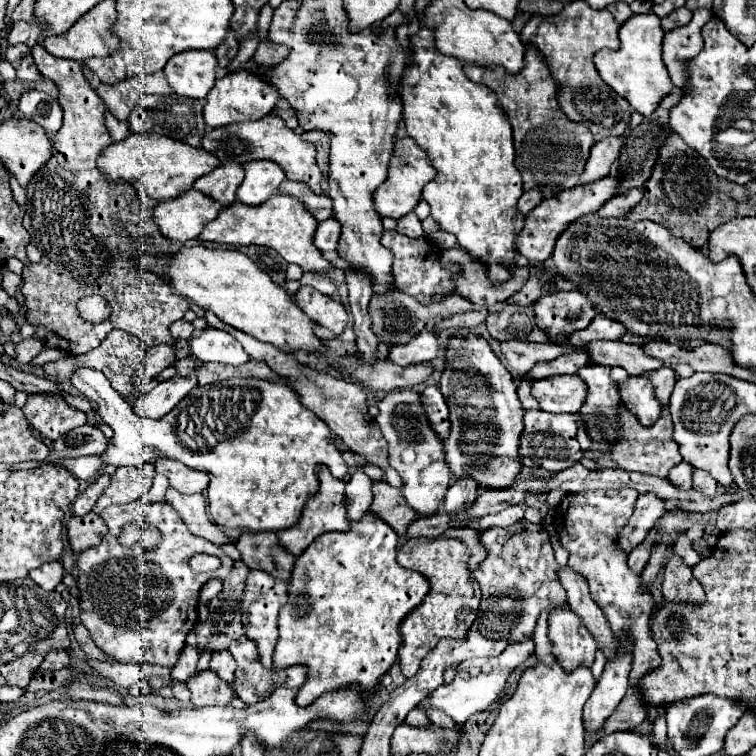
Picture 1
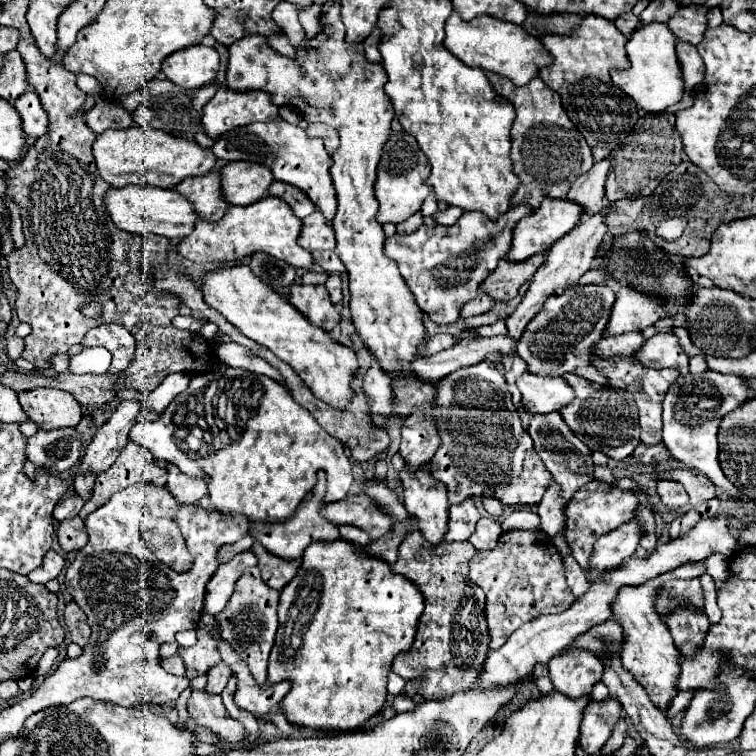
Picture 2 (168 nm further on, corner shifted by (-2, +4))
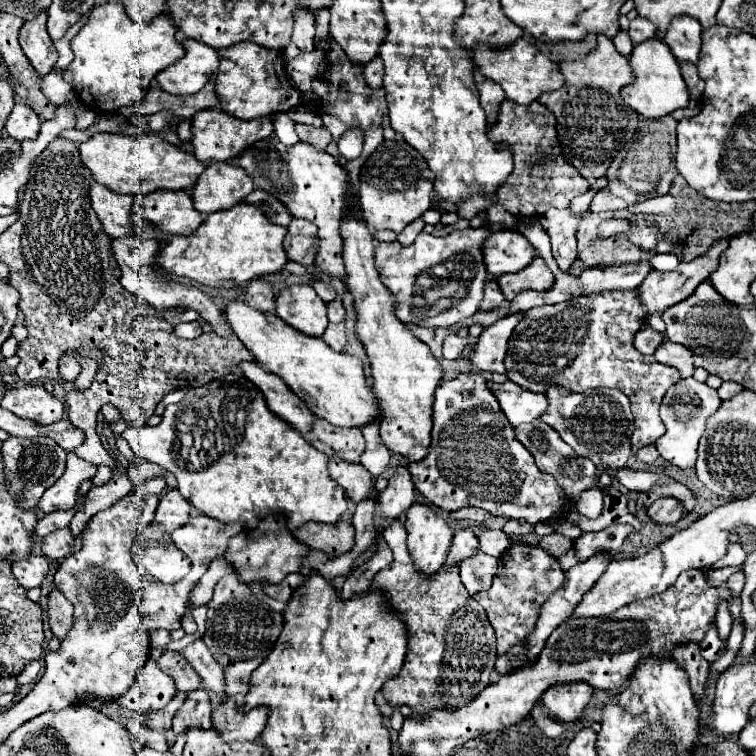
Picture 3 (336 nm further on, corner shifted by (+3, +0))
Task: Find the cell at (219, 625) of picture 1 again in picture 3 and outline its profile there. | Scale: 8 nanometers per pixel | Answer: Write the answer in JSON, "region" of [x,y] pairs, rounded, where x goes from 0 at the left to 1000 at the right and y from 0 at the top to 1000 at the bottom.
{"region":[[[220,861],[212,872],[209,872],[209,882],[225,893],[230,898],[233,906],[233,917],[251,917],[257,911],[265,909],[267,898],[262,896],[262,890],[243,874],[241,866],[230,864],[230,861]]]}

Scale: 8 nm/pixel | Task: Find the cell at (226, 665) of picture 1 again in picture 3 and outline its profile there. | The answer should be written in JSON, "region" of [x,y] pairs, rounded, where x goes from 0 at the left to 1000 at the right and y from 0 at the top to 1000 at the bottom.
{"region":[[[259,911],[246,922],[243,933],[233,940],[228,954],[228,967],[233,972],[241,972],[249,964],[275,964],[280,962],[278,943],[280,943],[280,935],[278,935],[275,917],[267,911]]]}

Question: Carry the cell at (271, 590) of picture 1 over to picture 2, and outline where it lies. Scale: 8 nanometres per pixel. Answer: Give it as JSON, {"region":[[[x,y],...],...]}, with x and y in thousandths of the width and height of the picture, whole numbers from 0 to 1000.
{"region":[[[329,750],[311,771],[311,782],[300,798],[300,803],[287,811],[287,821],[292,824],[292,843],[300,845],[308,858],[313,858],[327,880],[332,893],[343,906],[353,903],[353,872],[361,856],[361,845],[366,837],[366,798],[369,782],[361,782],[345,766],[345,755],[340,750]]]}

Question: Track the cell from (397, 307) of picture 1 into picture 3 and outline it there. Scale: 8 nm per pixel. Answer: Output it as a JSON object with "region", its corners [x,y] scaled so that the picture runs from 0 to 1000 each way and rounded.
{"region":[[[646,372],[646,374],[640,377],[640,396],[638,396],[638,401],[635,401],[635,409],[640,409],[640,411],[656,409],[656,406],[661,406],[667,398],[669,398],[669,396],[667,396],[659,374],[656,374],[656,372]]]}

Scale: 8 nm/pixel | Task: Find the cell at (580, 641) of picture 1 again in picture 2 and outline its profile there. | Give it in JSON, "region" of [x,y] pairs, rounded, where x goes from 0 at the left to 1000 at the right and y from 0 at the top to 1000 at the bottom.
{"region":[[[750,858],[726,874],[726,893],[731,909],[750,922],[769,922],[795,898],[798,880],[784,861]]]}

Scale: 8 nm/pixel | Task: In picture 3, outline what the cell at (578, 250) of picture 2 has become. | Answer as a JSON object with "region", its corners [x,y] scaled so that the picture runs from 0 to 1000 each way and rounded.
{"region":[[[672,417],[659,422],[653,430],[643,433],[635,443],[632,456],[622,467],[622,480],[632,485],[635,491],[653,491],[667,496],[667,470],[669,470],[669,456],[672,448],[685,430],[690,417]]]}

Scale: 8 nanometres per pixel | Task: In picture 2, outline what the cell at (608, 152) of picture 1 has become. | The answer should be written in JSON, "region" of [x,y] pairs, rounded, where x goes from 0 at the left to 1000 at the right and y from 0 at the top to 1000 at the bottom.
{"region":[[[795,210],[792,216],[784,216],[779,229],[763,234],[750,263],[771,271],[776,284],[795,279],[798,276],[798,261],[800,261],[803,229],[806,229],[806,210]]]}

